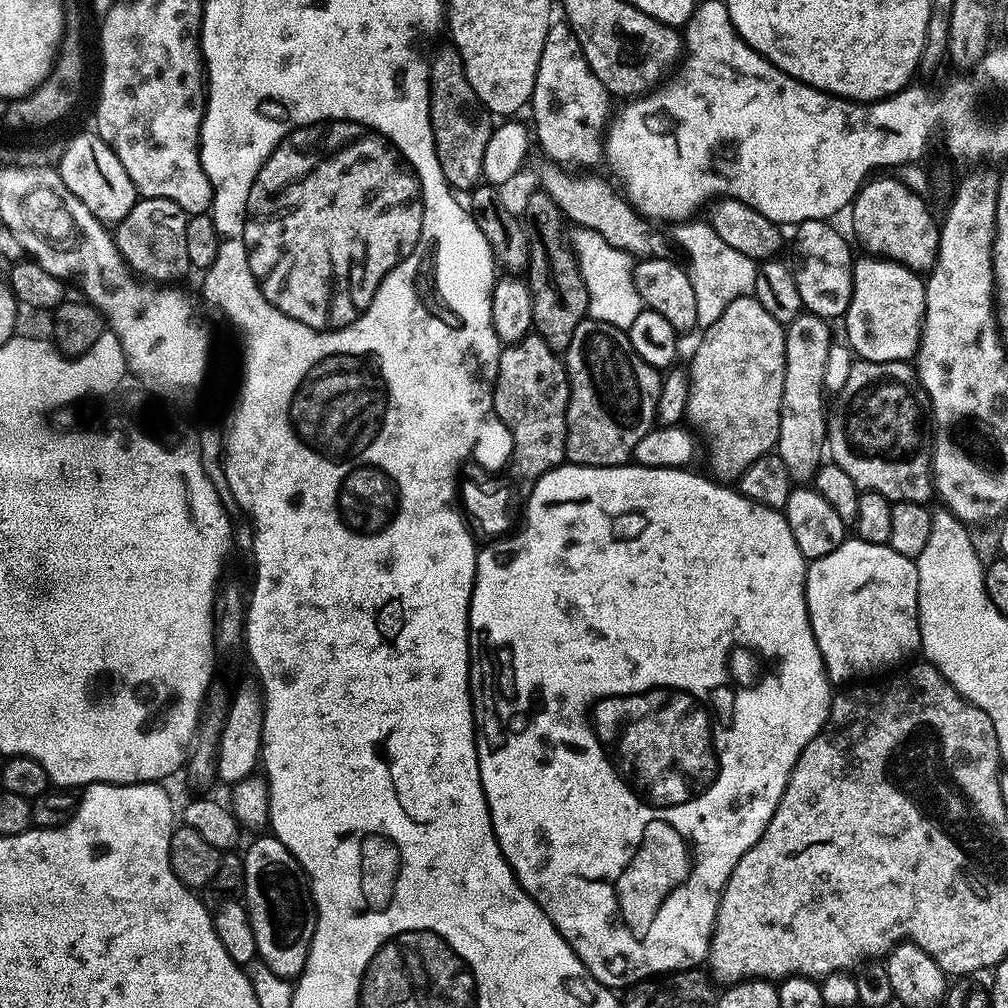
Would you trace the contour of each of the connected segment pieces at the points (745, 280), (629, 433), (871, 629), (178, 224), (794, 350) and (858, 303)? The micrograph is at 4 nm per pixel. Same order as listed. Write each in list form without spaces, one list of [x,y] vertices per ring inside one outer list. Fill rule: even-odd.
[[[685,221],[673,228],[674,238],[684,248],[690,264],[687,273],[694,289],[694,298],[697,299],[696,325],[705,328],[713,325],[734,299],[751,295],[755,291],[758,266],[755,261],[723,242],[711,223],[698,221]]]
[[[585,318],[578,322],[574,330],[574,338],[570,338],[570,346],[566,353],[566,367],[568,369],[568,409],[566,410],[566,446],[564,454],[569,464],[581,464],[583,468],[619,468],[622,464],[627,464],[632,460],[632,450],[638,445],[646,434],[651,431],[657,423],[656,407],[658,406],[660,385],[662,376],[657,369],[649,366],[644,359],[630,346],[630,338],[627,331],[616,328],[612,324],[607,324],[601,320]]]
[[[848,538],[838,550],[830,550],[826,558],[811,561],[807,570],[804,593],[810,626],[833,685],[875,677],[875,672],[884,672],[915,652],[917,655],[920,611],[915,560],[898,554],[887,544]]]
[[[170,198],[137,199],[136,205],[115,225],[114,239],[118,250],[132,270],[141,277],[154,282],[176,282],[179,276],[190,272],[186,258],[186,222],[188,213],[178,206],[178,202],[170,202]]]
[[[801,314],[794,318],[792,324],[787,325],[784,333],[784,345],[786,346],[786,370],[784,371],[784,385],[782,386],[782,402],[780,403],[780,429],[776,439],[775,451],[786,462],[786,470],[790,478],[797,485],[804,486],[809,482],[815,481],[816,471],[822,463],[822,453],[826,448],[828,439],[828,414],[826,411],[826,400],[824,404],[823,374],[826,372],[827,354],[830,346],[834,343],[834,336],[830,329],[829,321],[822,316],[811,314]]]
[[[863,258],[864,260],[857,259],[852,266],[852,297],[850,298],[850,306],[845,310],[842,317],[844,323],[844,332],[848,335],[846,344],[851,348],[859,359],[869,360],[870,362],[894,362],[895,360],[911,361],[915,357],[917,350],[920,348],[920,334],[924,330],[924,285],[925,281],[921,279],[917,273],[912,269],[895,264],[892,260],[883,258]]]

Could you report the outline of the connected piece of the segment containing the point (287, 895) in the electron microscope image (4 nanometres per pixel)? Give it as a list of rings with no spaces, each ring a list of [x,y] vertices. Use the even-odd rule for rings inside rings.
[[[271,834],[257,836],[260,837],[242,852],[242,903],[248,909],[250,926],[254,930],[257,957],[264,960],[274,974],[292,982],[299,977],[308,961],[308,951],[316,929],[316,909],[308,887],[308,877],[294,854]]]

